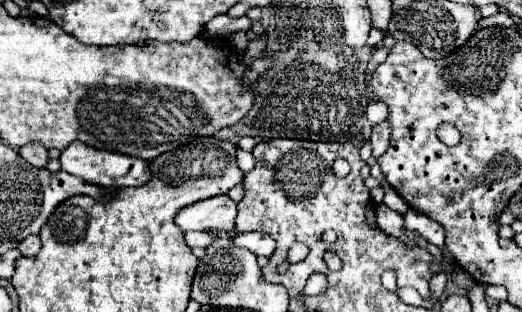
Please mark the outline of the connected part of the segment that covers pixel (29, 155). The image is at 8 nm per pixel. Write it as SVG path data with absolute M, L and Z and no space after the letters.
M32 142L30 146L24 146L18 152L26 162L30 162L34 166L46 166L48 164L48 150L44 146L38 146L38 142Z

